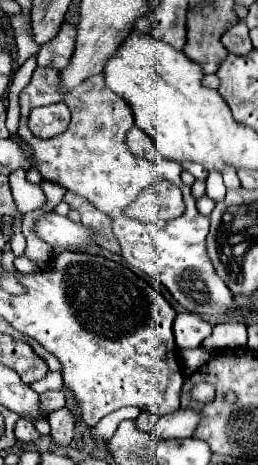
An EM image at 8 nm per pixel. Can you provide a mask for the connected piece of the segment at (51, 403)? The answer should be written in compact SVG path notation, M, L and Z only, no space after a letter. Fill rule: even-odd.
M45 392L45 394L41 394L39 396L39 406L45 412L45 416L49 416L51 412L65 406L65 392Z

